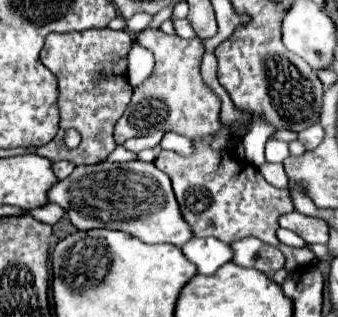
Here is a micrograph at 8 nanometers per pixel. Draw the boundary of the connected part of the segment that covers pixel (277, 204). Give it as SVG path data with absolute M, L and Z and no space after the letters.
M213 52L203 54L201 76L207 82L207 86L211 86L219 94L219 98L223 98L223 106L221 106L221 114L219 114L219 122L223 128L215 136L207 136L203 140L193 140L191 156L181 156L177 152L161 150L161 154L155 160L155 166L159 170L163 170L173 182L173 190L175 190L177 202L181 206L183 218L189 222L195 236L213 236L227 244L233 244L235 240L241 240L247 236L255 236L275 248L283 248L283 254L287 258L287 264L285 264L287 272L293 272L293 268L299 268L307 262L311 264L315 258L315 254L311 250L281 246L281 242L275 236L275 232L279 228L279 224L277 224L279 216L295 210L289 190L279 190L279 188L271 186L263 178L259 168L255 168L247 160L235 158L227 146L229 142L233 142L237 138L231 132L231 126L235 126L235 124L243 126L249 120L247 116L251 116L251 114L241 112L231 102L227 90L219 84L217 58Z

